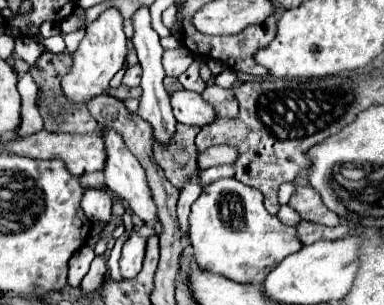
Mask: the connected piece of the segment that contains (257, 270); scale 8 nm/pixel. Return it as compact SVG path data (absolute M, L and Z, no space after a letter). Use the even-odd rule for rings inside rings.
M218 179L204 187L202 195L192 205L188 235L194 247L194 261L202 269L222 273L240 283L258 285L264 283L266 275L284 257L302 247L296 227L282 225L278 217L266 211L262 193L242 185L238 179Z

